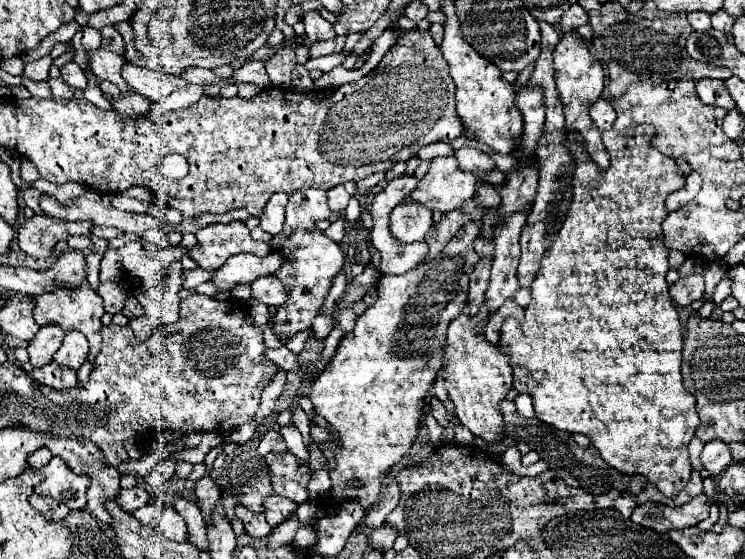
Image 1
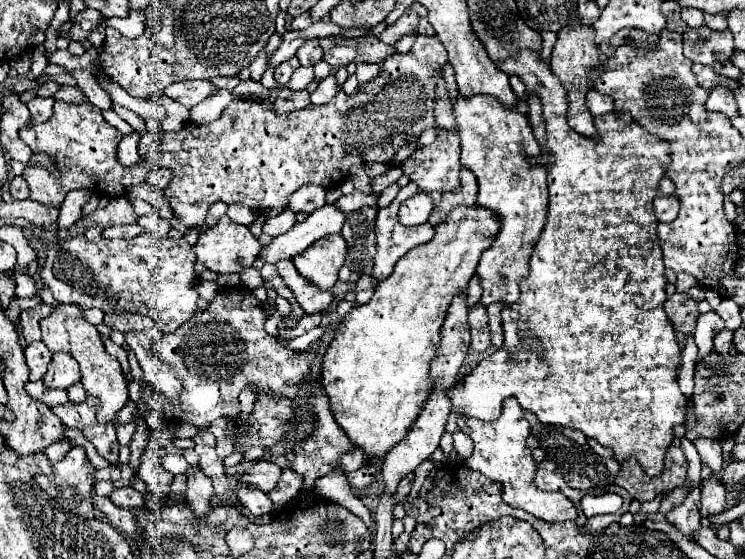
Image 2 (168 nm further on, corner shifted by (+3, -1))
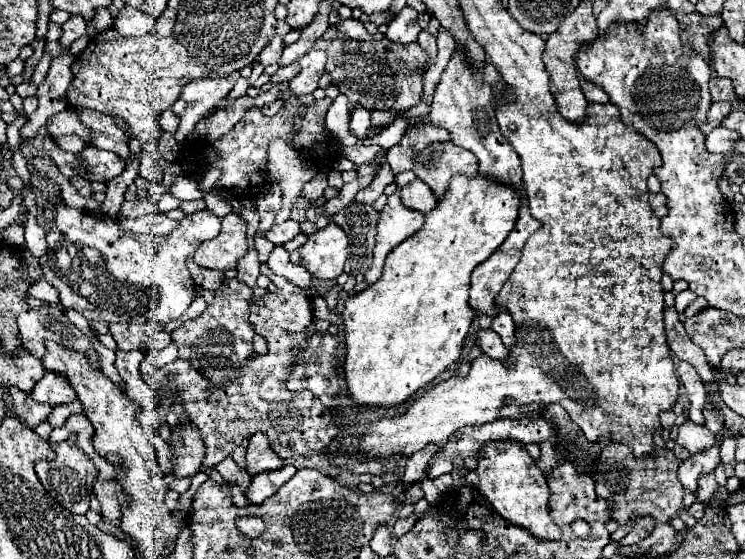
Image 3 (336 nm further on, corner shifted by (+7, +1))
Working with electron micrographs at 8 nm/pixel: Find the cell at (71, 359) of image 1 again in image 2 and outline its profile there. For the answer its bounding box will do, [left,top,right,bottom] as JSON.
[44,354,80,390]

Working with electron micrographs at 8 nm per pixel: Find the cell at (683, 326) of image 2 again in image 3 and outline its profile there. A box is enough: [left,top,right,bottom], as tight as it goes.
[664,308,716,390]

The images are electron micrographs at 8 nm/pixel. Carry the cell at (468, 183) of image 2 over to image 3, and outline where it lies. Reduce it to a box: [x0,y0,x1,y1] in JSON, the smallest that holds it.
[414,144,476,202]

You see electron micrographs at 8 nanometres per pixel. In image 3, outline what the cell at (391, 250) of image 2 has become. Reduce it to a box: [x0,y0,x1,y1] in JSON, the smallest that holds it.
[364,188,424,286]

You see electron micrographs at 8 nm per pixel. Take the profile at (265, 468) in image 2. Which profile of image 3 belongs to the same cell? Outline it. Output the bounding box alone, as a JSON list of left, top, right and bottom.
[246,436,284,476]

